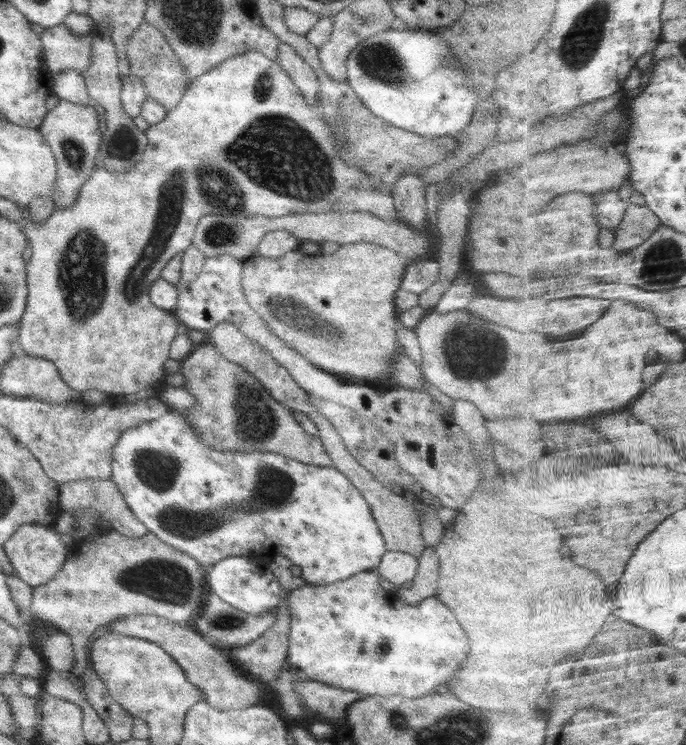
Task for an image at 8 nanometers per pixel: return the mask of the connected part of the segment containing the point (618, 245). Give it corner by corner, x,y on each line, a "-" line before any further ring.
631,204
628,217
617,229
617,241
613,247
616,250
628,251
642,246
662,225
662,219
647,204

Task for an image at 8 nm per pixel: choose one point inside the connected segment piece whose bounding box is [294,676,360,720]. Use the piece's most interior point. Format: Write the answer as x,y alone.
331,702

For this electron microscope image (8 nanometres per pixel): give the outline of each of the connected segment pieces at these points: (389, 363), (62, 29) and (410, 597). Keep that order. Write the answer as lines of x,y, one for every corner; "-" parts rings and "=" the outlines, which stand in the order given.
354,242
352,244
340,245
340,247
332,254
324,255
307,255
301,250
290,251
284,256
279,257
263,257
254,254
243,260
243,269
241,276
241,286
247,303
261,316
261,319
269,326
269,330
278,338
281,338
290,348
299,352
306,360
312,362
327,373
349,374
354,378
360,378
371,386
379,387
380,382
384,382
386,378
391,378
393,369
393,358
397,352
403,348
398,343
396,337
396,329
394,329
394,317
399,312
395,306
396,291
401,288
403,275
407,262
400,253
394,252
391,248
386,248
371,242
=
64,23
43,30
40,38
48,79
58,77
64,69
72,69
82,75
90,67
93,55
91,33
79,37
=
426,547
422,552
418,572
412,579
412,587
400,587
396,593
404,604
417,605
421,600
434,597
436,594
437,580
440,570
439,559
434,547

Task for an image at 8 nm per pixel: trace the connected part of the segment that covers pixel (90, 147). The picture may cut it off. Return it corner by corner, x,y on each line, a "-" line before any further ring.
62,98
55,99
38,130
51,148
57,164
56,190
53,197
55,209
66,209
75,203
82,185
88,180
96,165
95,159
102,140
98,113
93,103
80,106

